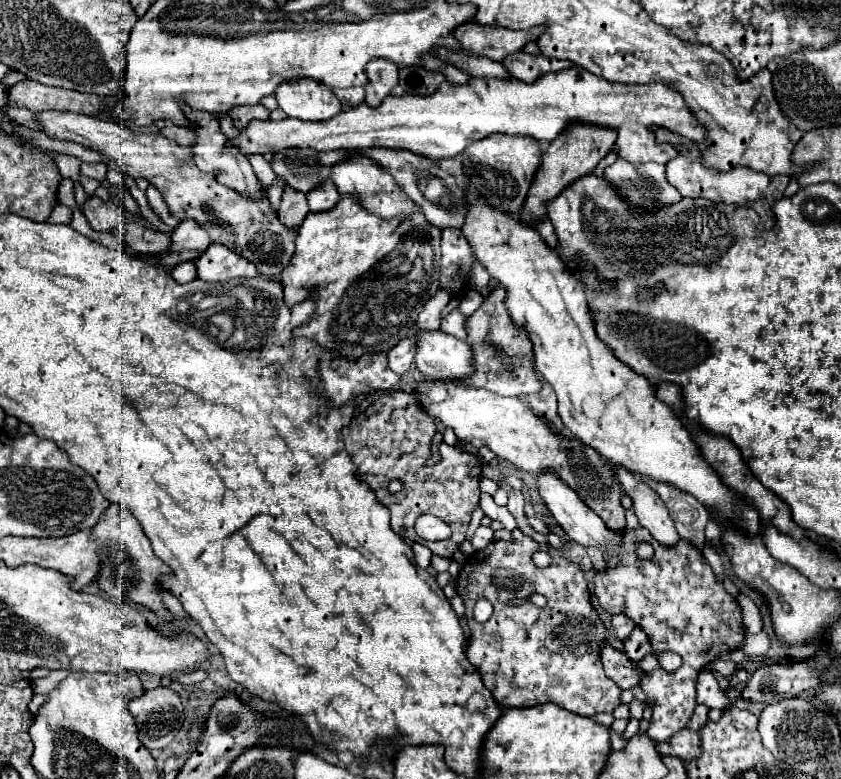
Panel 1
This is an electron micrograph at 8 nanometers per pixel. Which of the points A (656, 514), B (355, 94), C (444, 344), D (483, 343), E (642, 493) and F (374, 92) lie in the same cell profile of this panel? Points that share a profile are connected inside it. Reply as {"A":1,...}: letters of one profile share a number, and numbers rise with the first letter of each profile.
{"A":1,"B":2,"C":3,"D":4,"E":1,"F":5}

